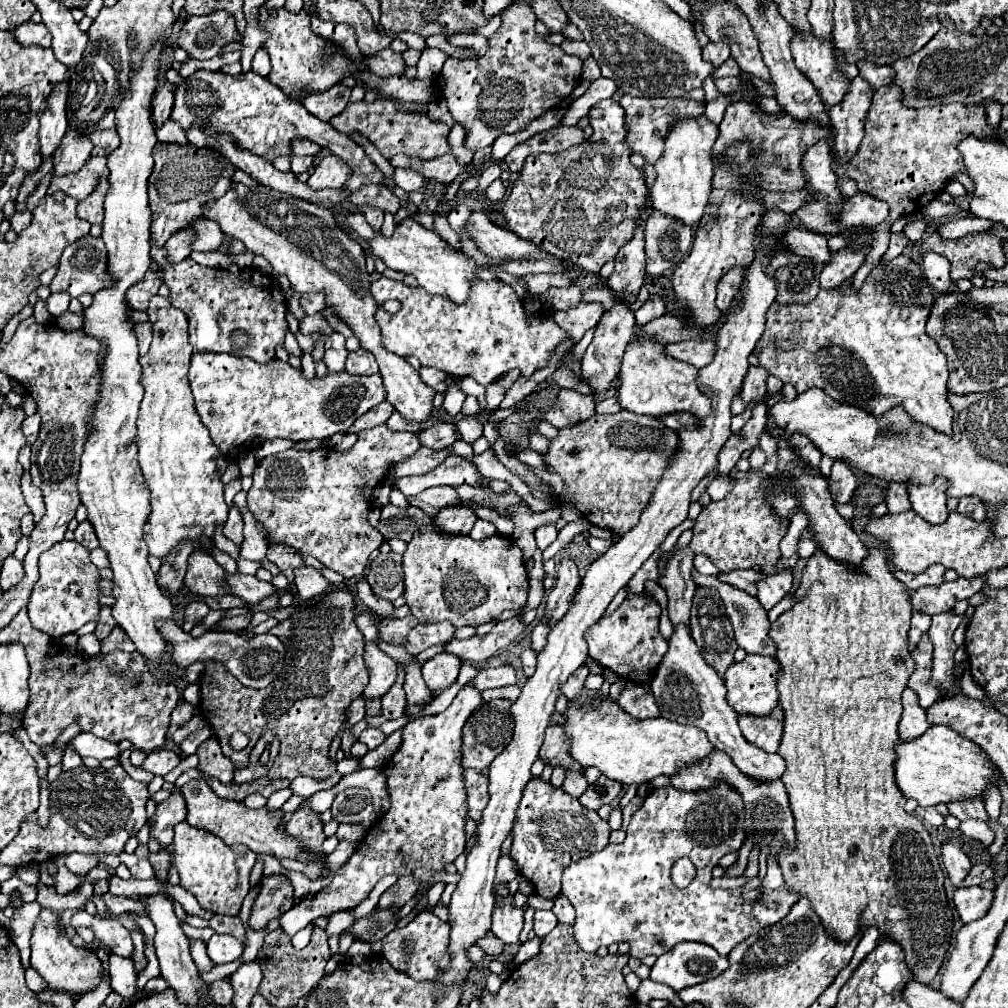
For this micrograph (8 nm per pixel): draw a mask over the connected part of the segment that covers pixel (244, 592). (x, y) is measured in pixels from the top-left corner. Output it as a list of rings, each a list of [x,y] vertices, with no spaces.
[[[226,574],[226,582],[230,582],[230,586],[238,590],[238,596],[242,596],[252,606],[258,606],[262,600],[266,600],[272,594],[282,598],[284,594],[292,592],[288,588],[276,588],[272,582],[262,582],[256,576],[246,576],[246,574]]]

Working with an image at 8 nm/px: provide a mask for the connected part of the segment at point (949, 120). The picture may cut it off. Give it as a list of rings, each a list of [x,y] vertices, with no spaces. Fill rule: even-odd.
[[[882,86],[874,92],[872,104],[864,124],[864,140],[858,148],[858,154],[846,166],[834,166],[838,176],[854,178],[860,186],[860,192],[866,192],[878,200],[890,204],[890,216],[880,226],[872,228],[874,246],[853,278],[854,290],[859,290],[867,276],[878,265],[880,256],[888,250],[890,224],[900,218],[924,208],[932,198],[942,192],[946,182],[954,172],[964,172],[964,162],[958,148],[958,142],[966,138],[966,134],[974,134],[978,138],[998,134],[986,124],[984,108],[964,106],[964,104],[946,104],[946,106],[926,106],[918,110],[910,110],[902,106],[898,98],[898,90],[894,86]]]

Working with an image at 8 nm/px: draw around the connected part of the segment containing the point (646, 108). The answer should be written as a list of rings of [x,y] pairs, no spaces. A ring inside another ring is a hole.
[[[624,94],[620,98],[620,106],[626,110],[626,144],[632,152],[644,156],[644,168],[642,168],[646,176],[644,180],[646,180],[646,188],[652,188],[652,184],[656,182],[654,166],[662,158],[664,140],[672,124],[686,118],[700,118],[702,112],[706,110],[706,104],[696,100],[684,100],[684,98],[632,98]]]

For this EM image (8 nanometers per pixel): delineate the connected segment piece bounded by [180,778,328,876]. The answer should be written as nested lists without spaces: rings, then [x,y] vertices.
[[[194,778],[188,784],[184,784],[180,788],[182,796],[186,798],[186,808],[188,808],[188,816],[186,822],[194,828],[200,830],[208,830],[214,836],[222,838],[226,844],[234,846],[234,844],[242,844],[248,846],[254,852],[264,852],[264,854],[274,854],[276,858],[298,858],[300,862],[314,862],[320,860],[322,862],[322,872],[320,876],[326,876],[326,862],[324,856],[322,858],[306,858],[306,852],[302,850],[302,846],[298,846],[298,842],[294,842],[294,838],[286,838],[284,830],[276,830],[282,818],[282,810],[276,812],[268,812],[268,808],[260,808],[260,810],[252,810],[246,808],[244,802],[232,802],[232,800],[222,800],[214,794],[214,790],[206,784],[206,780],[202,778]]]

